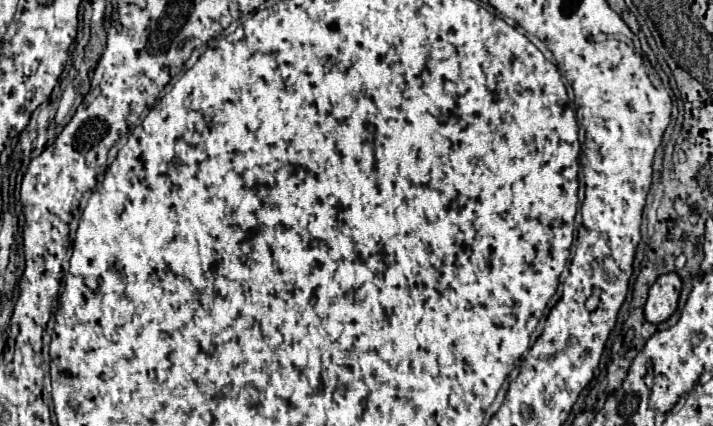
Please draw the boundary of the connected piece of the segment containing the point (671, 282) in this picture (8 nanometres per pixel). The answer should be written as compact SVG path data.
M664 274L660 276L648 292L648 300L644 304L644 318L652 324L660 324L668 320L676 306L678 306L678 296L680 296L682 282L678 274Z

